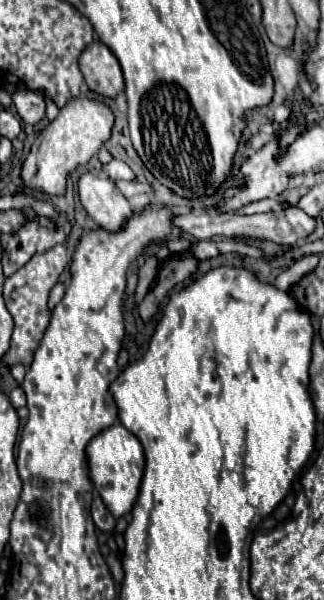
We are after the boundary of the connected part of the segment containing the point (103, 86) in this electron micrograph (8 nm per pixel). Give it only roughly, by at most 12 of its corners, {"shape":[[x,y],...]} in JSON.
{"shape":[[91,42],[79,56],[87,86],[115,98],[123,72],[103,42]]}

